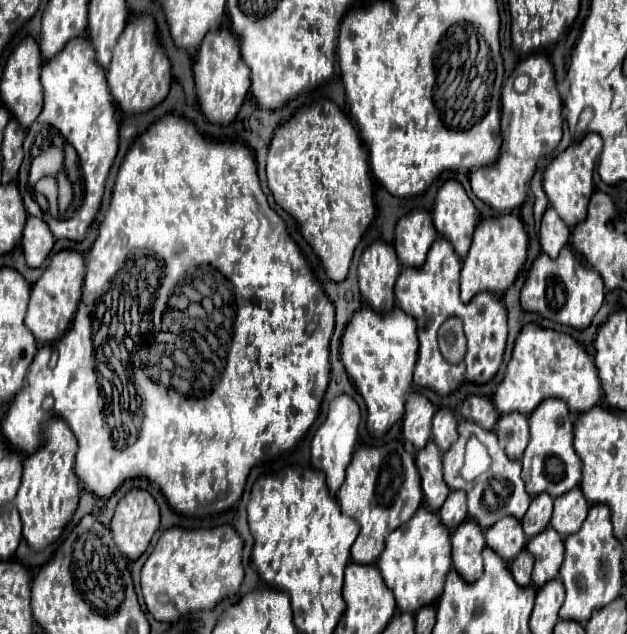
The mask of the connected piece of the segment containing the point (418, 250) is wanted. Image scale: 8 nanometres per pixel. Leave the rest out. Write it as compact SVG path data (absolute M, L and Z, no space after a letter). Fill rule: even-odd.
M415 209L401 217L395 227L393 247L399 255L403 267L421 267L425 263L431 243L437 239L435 225L431 223L431 213L425 209Z

